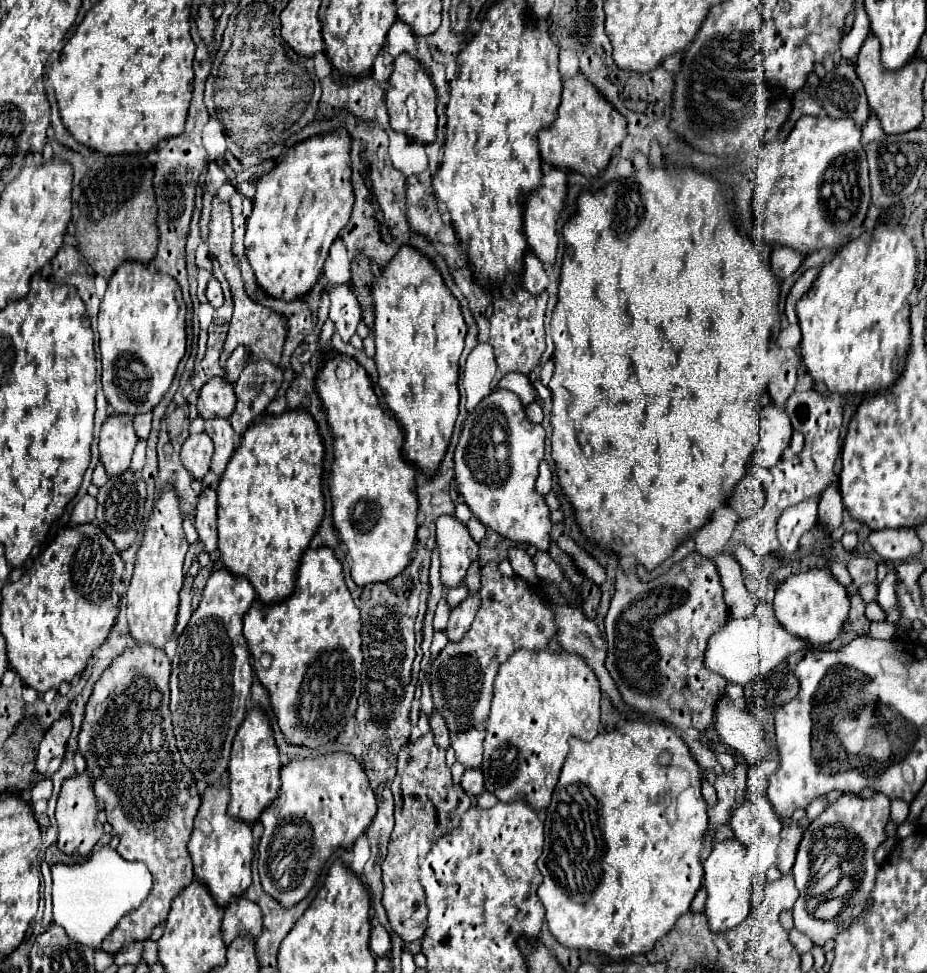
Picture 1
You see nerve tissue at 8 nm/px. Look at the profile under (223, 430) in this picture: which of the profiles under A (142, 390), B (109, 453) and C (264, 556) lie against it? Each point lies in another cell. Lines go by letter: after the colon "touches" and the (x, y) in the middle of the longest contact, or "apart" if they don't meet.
A: apart
B: apart
C: touches (229, 460)

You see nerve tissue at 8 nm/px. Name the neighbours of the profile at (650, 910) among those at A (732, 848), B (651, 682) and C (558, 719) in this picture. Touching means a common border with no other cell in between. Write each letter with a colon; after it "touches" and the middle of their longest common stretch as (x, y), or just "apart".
A: touches (703, 873)
B: touches (666, 724)
C: touches (564, 760)

